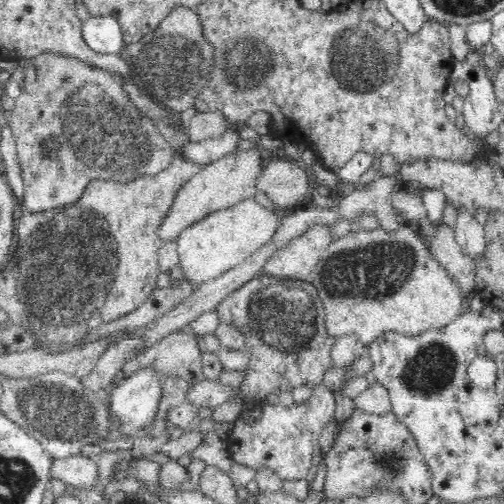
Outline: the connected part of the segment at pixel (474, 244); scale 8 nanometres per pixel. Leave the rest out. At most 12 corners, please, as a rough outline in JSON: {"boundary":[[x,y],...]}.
{"boundary":[[456,205],[453,231],[472,257],[486,246],[484,227],[474,213]]}

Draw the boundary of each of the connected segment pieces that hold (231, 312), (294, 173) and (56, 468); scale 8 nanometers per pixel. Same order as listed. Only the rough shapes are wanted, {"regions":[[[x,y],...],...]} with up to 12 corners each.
{"regions":[[[264,269],[216,302],[242,333],[243,403],[333,365],[316,285]],[[270,156],[257,187],[281,213],[308,194],[314,173]],[[54,458],[48,478],[70,491],[92,488],[96,459]]]}

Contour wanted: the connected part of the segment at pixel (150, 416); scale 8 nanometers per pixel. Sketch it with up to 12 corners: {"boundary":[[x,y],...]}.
{"boundary":[[143,365],[115,382],[110,409],[123,433],[149,426],[164,376]]}

